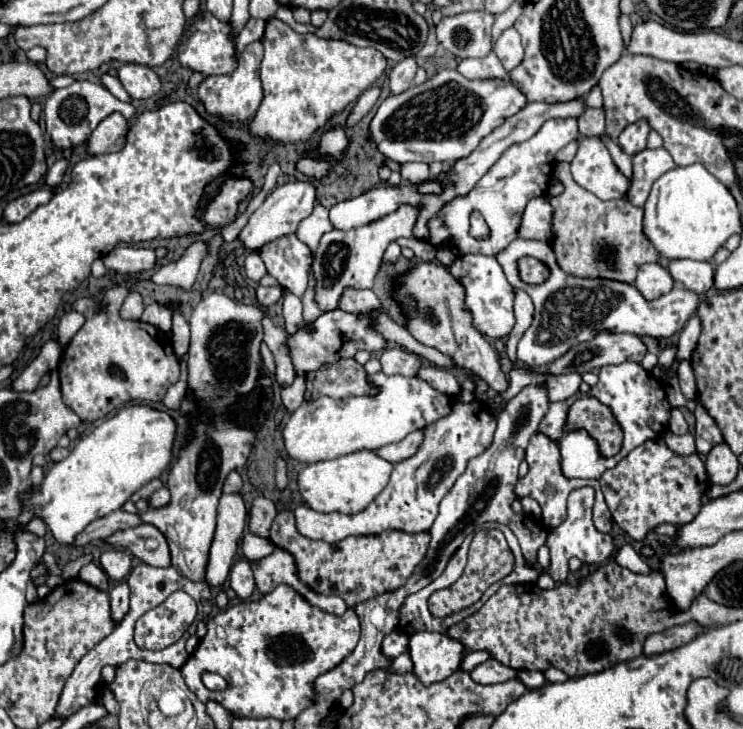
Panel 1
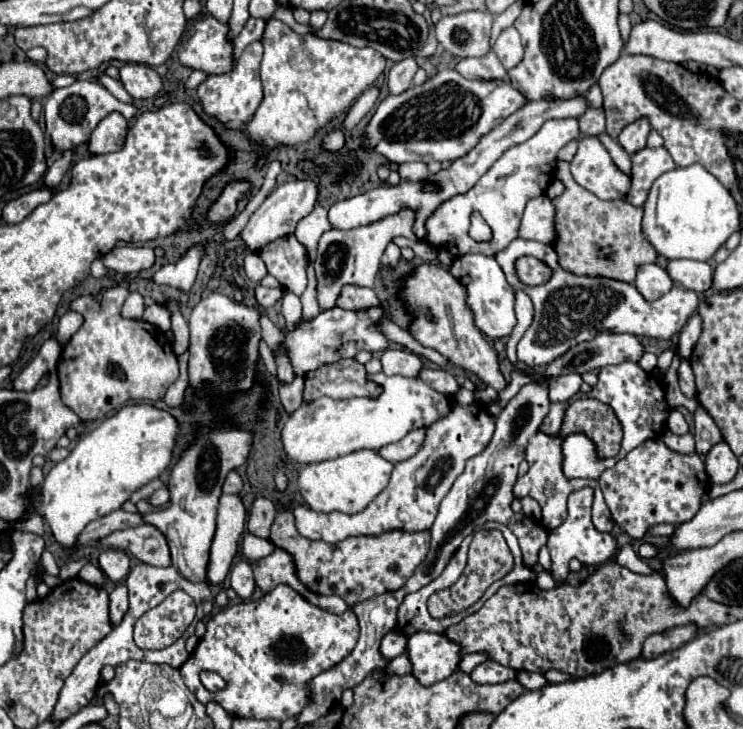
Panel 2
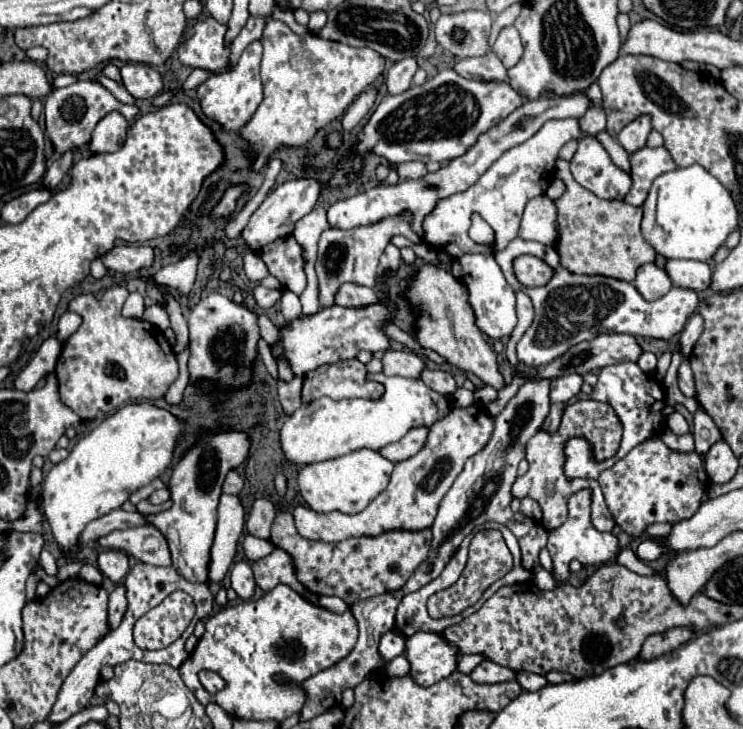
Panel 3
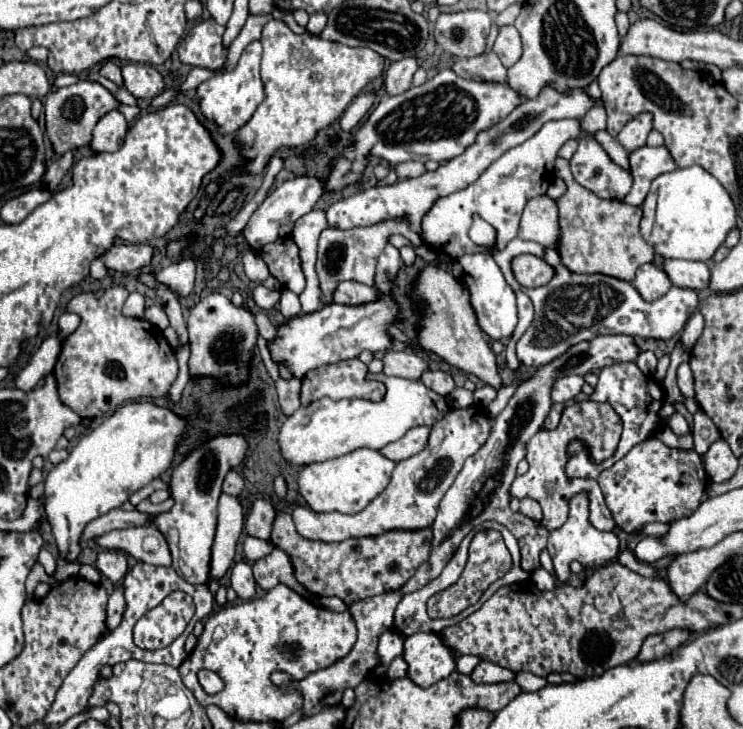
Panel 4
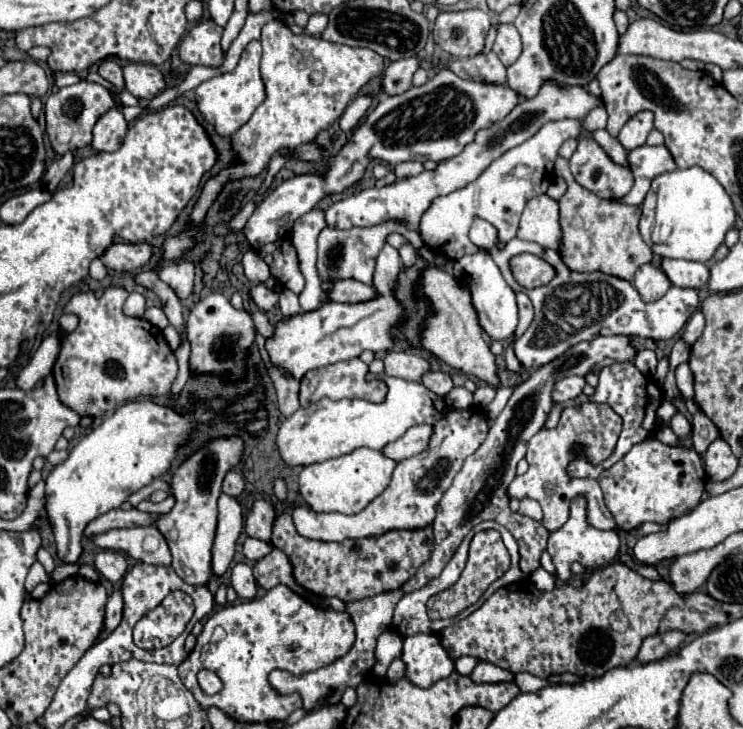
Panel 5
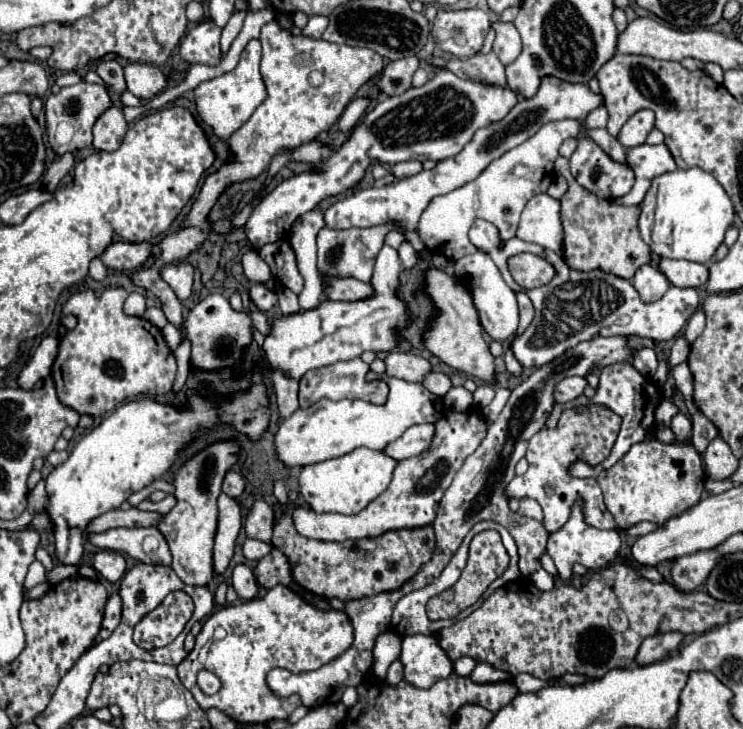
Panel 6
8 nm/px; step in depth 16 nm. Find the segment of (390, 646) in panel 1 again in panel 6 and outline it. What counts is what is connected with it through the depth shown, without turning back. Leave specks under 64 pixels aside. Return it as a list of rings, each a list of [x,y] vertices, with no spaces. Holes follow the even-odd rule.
[[[384,632],[376,638],[376,648],[374,648],[374,666],[372,674],[374,676],[384,676],[388,666],[400,656],[402,650],[402,638],[396,636],[396,632]]]

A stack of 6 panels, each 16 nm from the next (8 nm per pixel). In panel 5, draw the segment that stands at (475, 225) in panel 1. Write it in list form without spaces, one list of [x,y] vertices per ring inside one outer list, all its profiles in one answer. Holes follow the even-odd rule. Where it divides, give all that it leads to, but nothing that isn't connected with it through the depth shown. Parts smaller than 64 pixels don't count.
[[[482,218],[474,220],[470,228],[470,240],[476,246],[488,250],[488,254],[496,260],[496,264],[508,284],[512,284],[510,266],[508,266],[512,254],[522,254],[522,252],[536,254],[536,256],[544,258],[548,264],[552,264],[556,270],[556,276],[552,278],[552,282],[548,286],[540,286],[540,288],[532,288],[532,290],[522,288],[530,296],[534,310],[536,310],[536,316],[534,316],[530,328],[516,340],[516,346],[514,346],[516,358],[526,368],[540,368],[540,366],[552,362],[554,358],[562,356],[568,348],[576,346],[578,342],[592,340],[602,330],[606,330],[606,334],[616,332],[616,334],[626,334],[626,336],[670,340],[684,328],[686,320],[698,310],[698,302],[700,302],[698,292],[692,288],[672,286],[660,300],[644,302],[640,298],[638,290],[630,282],[620,280],[616,276],[604,276],[602,272],[592,272],[592,274],[572,272],[562,264],[558,252],[554,252],[550,248],[542,248],[536,242],[524,242],[520,238],[512,238],[502,250],[498,250],[496,248],[496,228],[492,228],[492,224],[488,224]]]

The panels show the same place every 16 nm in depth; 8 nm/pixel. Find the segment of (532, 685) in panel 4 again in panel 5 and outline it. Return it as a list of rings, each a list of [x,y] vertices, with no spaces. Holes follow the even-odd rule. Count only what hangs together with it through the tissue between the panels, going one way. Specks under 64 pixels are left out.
[[[520,672],[516,674],[514,682],[520,686],[522,692],[538,692],[540,688],[544,688],[548,682],[544,678],[538,678],[534,674],[528,674],[528,672]]]

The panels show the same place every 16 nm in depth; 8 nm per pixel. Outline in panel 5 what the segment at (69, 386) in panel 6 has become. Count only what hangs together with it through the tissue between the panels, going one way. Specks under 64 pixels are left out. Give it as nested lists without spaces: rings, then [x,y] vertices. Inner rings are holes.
[[[120,286],[106,288],[106,292],[96,298],[92,292],[80,292],[72,296],[72,300],[66,304],[64,312],[72,312],[80,318],[78,328],[62,338],[62,348],[60,356],[54,364],[54,378],[58,386],[58,396],[62,404],[78,412],[80,416],[90,416],[90,418],[102,418],[106,412],[114,412],[114,408],[122,406],[128,400],[136,400],[140,396],[156,398],[168,394],[172,382],[176,380],[178,374],[178,364],[174,358],[172,348],[166,342],[160,346],[158,342],[158,330],[144,318],[130,318],[122,314],[122,304],[128,298],[128,292]]]

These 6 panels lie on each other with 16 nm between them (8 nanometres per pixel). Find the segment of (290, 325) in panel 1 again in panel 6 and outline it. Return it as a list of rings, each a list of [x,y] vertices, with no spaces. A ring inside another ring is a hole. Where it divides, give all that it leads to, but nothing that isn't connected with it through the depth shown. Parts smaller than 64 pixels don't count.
[[[288,288],[278,290],[278,306],[284,316],[288,316],[288,312],[300,312],[298,296],[294,292],[288,292]]]

